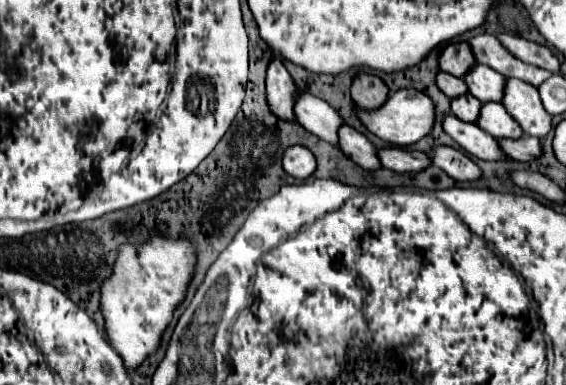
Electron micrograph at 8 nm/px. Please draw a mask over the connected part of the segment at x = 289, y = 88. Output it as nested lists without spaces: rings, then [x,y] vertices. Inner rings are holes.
[[[275,55],[267,67],[267,101],[271,103],[271,111],[275,111],[275,115],[279,115],[281,119],[295,119],[291,111],[295,91],[297,87],[291,75],[283,67],[281,57]]]

